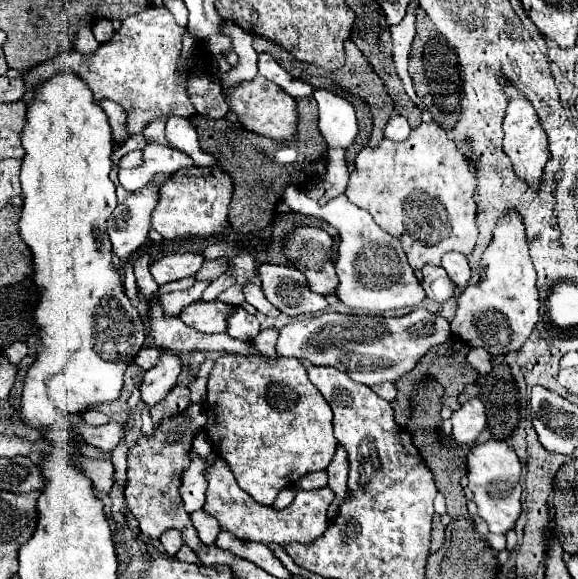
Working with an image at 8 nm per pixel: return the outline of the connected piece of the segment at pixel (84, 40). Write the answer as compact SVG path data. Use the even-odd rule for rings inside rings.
M91 25L79 27L77 41L75 41L75 49L81 51L83 55L91 55L91 53L95 53L97 47L99 47L99 43L95 41L95 37L93 37L93 33L91 33Z

